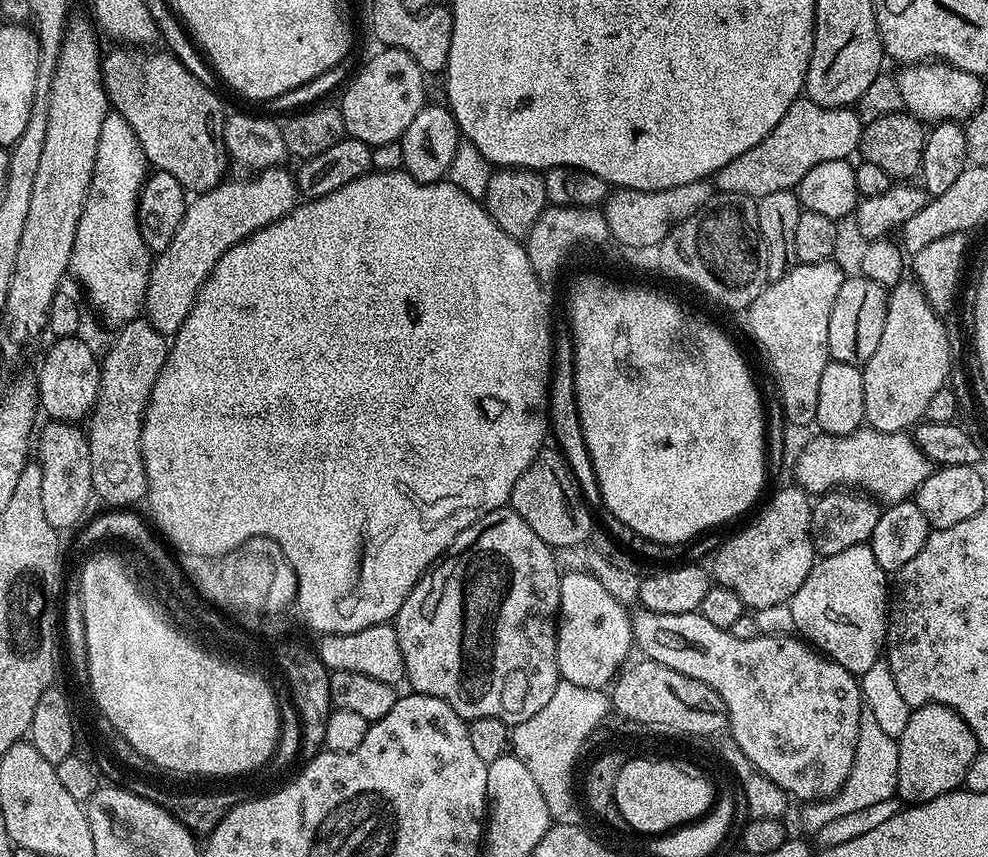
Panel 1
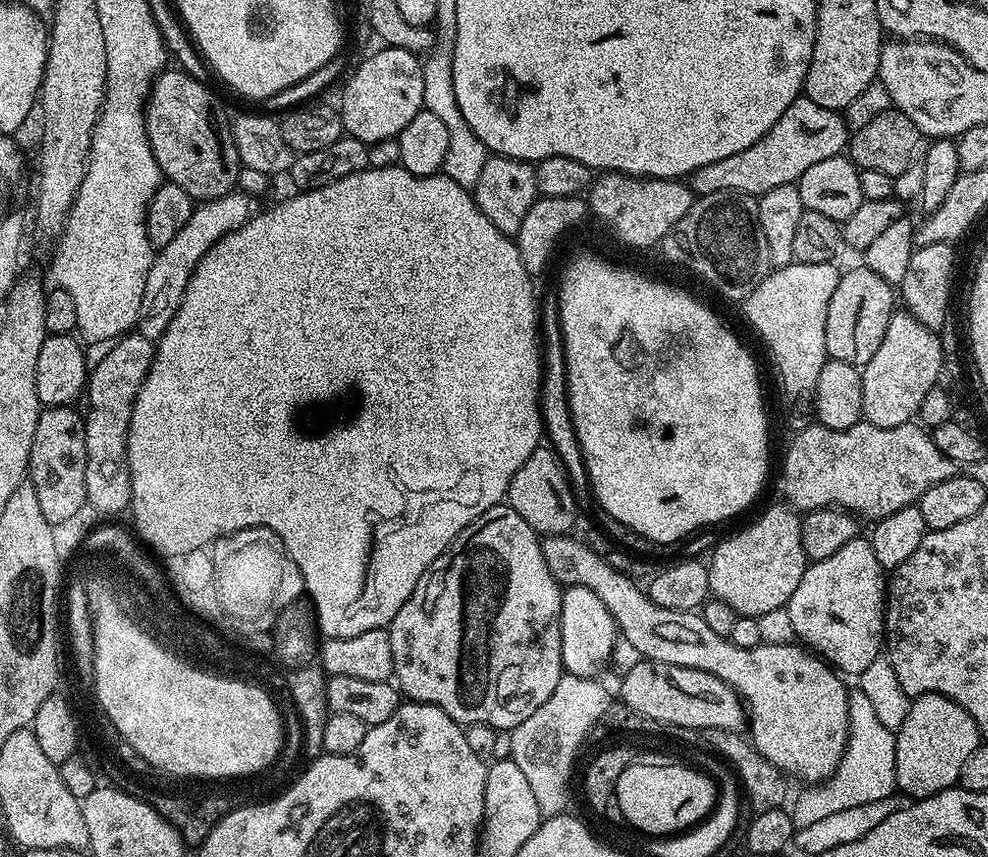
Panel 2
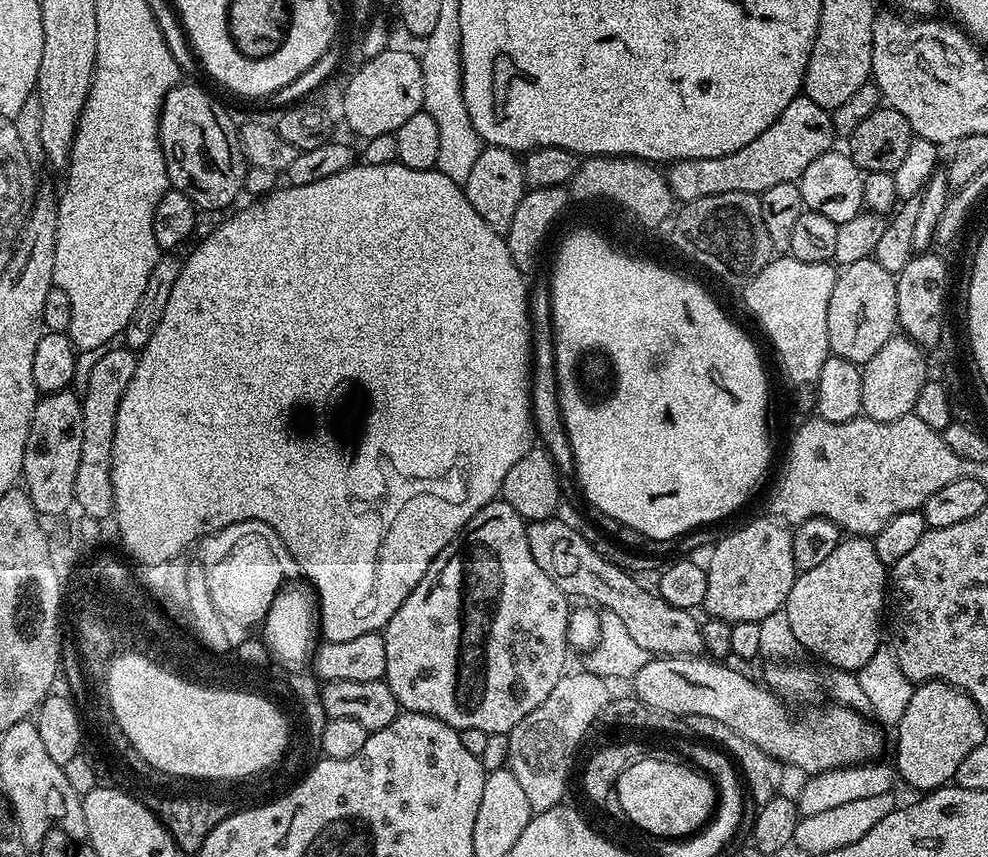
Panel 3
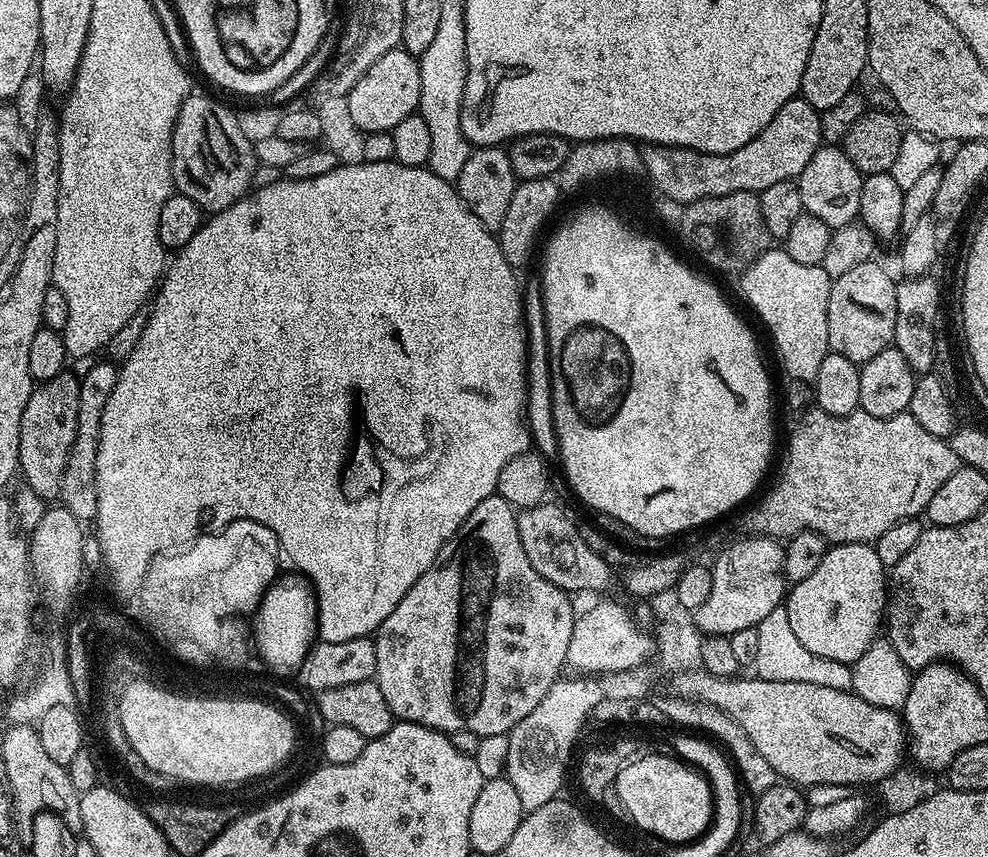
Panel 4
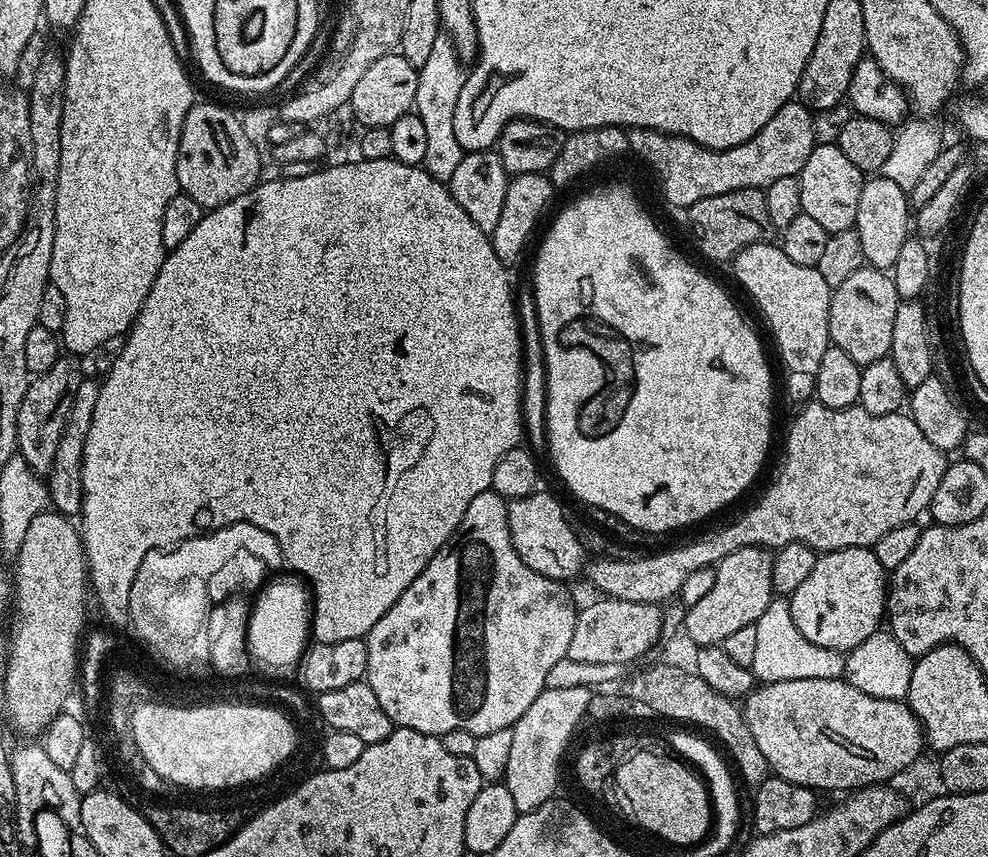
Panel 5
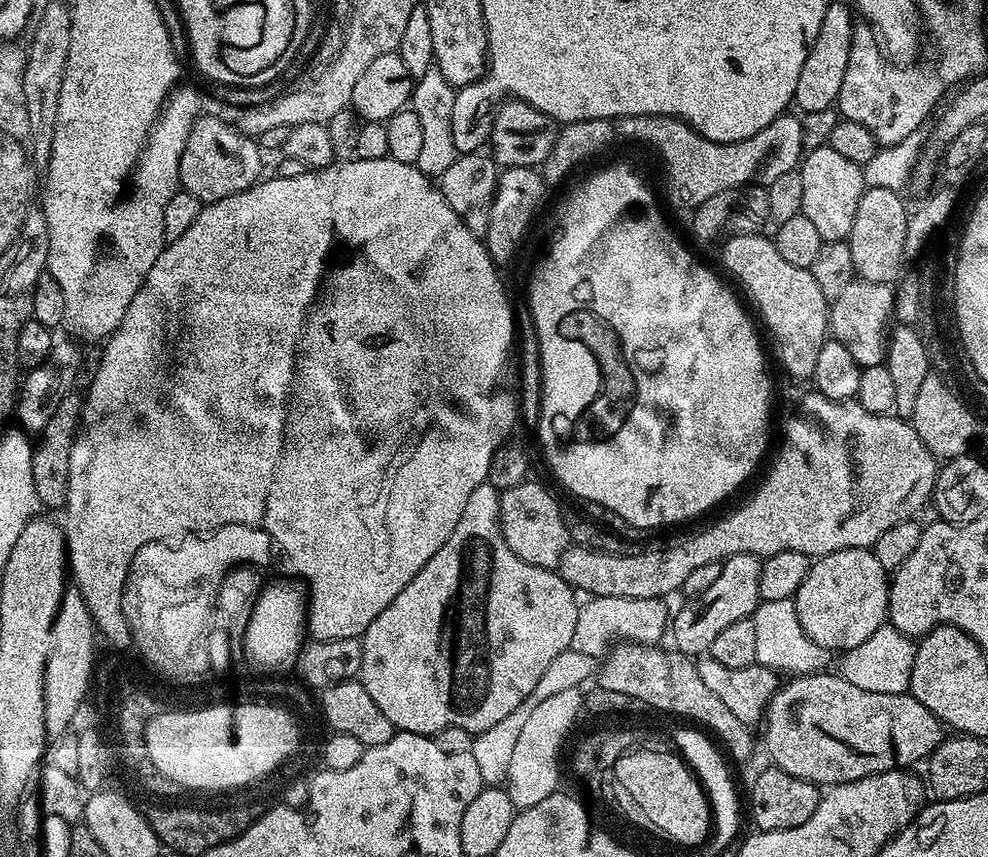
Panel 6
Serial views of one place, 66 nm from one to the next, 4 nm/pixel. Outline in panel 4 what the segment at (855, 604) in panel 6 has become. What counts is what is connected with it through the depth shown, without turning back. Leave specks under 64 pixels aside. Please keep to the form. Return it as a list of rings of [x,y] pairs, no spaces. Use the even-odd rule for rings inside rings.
[[[834,544],[822,558],[822,562],[802,582],[791,585],[786,596],[786,607],[790,614],[790,626],[806,650],[818,654],[818,658],[830,658],[849,666],[856,663],[868,647],[878,639],[886,620],[889,581],[886,569],[878,562],[878,554],[872,544]]]

